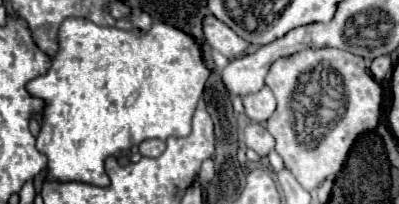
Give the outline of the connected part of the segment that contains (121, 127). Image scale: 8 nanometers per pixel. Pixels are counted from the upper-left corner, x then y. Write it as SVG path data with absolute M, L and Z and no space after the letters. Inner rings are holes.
M68 17L62 21L60 31L58 31L58 51L56 55L50 57L50 69L46 71L46 75L32 79L30 83L26 83L26 91L32 97L38 97L44 101L44 111L42 111L42 129L40 135L36 139L36 147L40 153L44 153L48 157L48 181L54 183L64 183L64 181L80 181L80 183L90 183L90 185L98 185L98 187L108 187L110 179L104 171L104 161L120 151L126 151L134 145L140 145L146 139L162 139L166 141L168 137L186 137L190 135L190 121L194 115L194 107L198 103L198 99L202 97L204 85L206 85L206 75L210 75L206 71L206 65L202 63L202 55L198 55L198 43L194 43L194 39L190 39L190 35L186 35L184 31L170 27L168 23L154 23L148 31L140 31L140 29L130 29L130 31L122 31L118 27L100 27L96 23L92 23L90 19L82 19L82 17Z

